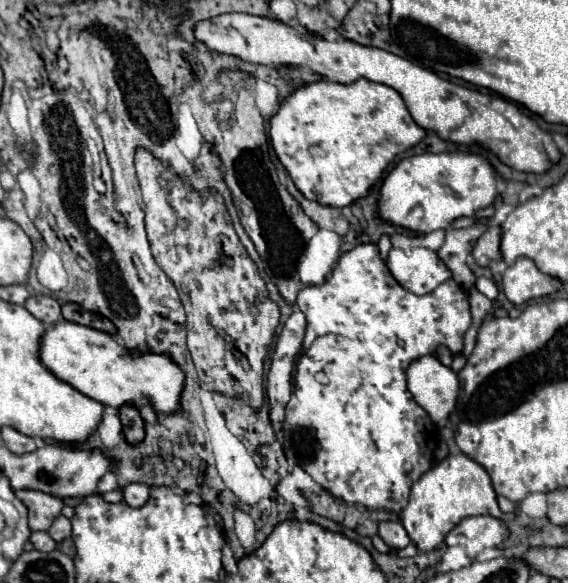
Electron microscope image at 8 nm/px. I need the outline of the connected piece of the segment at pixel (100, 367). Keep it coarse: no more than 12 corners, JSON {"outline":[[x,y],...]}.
{"outline":[[58,320],[42,364],[84,396],[180,412],[184,372]]}

